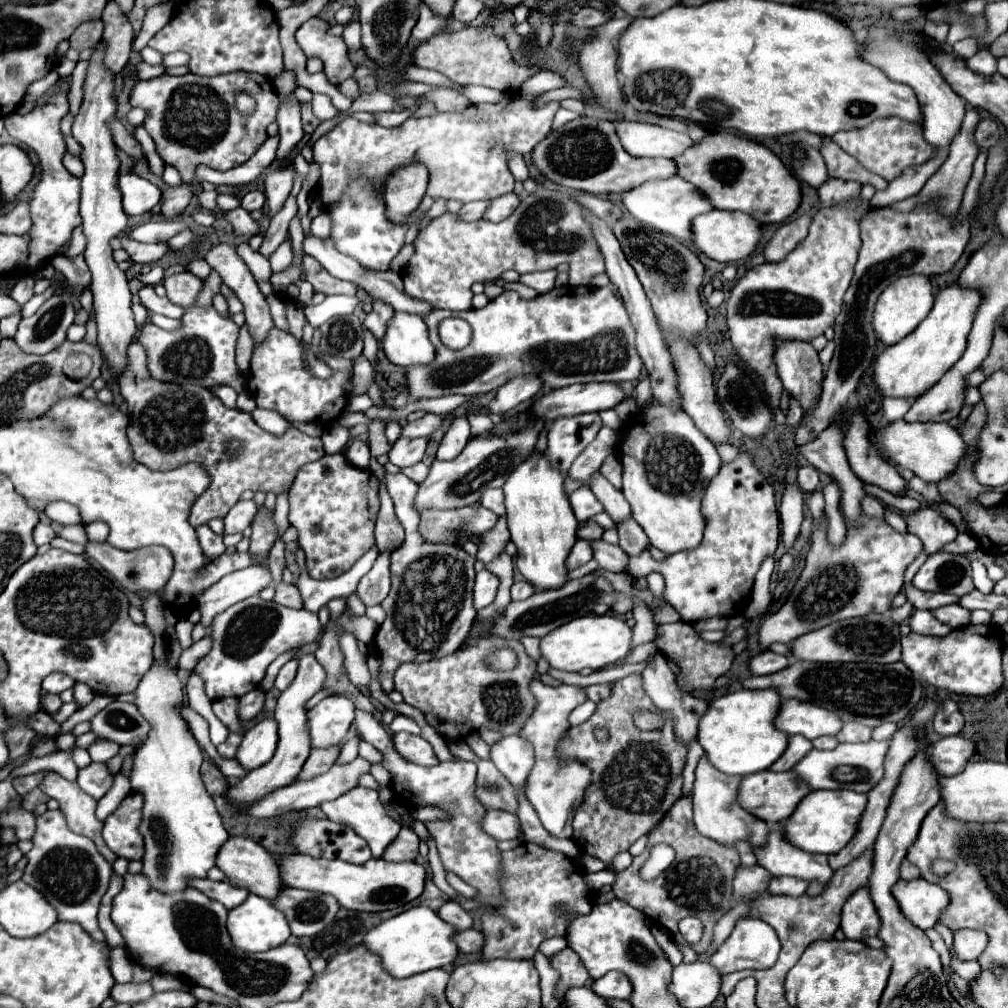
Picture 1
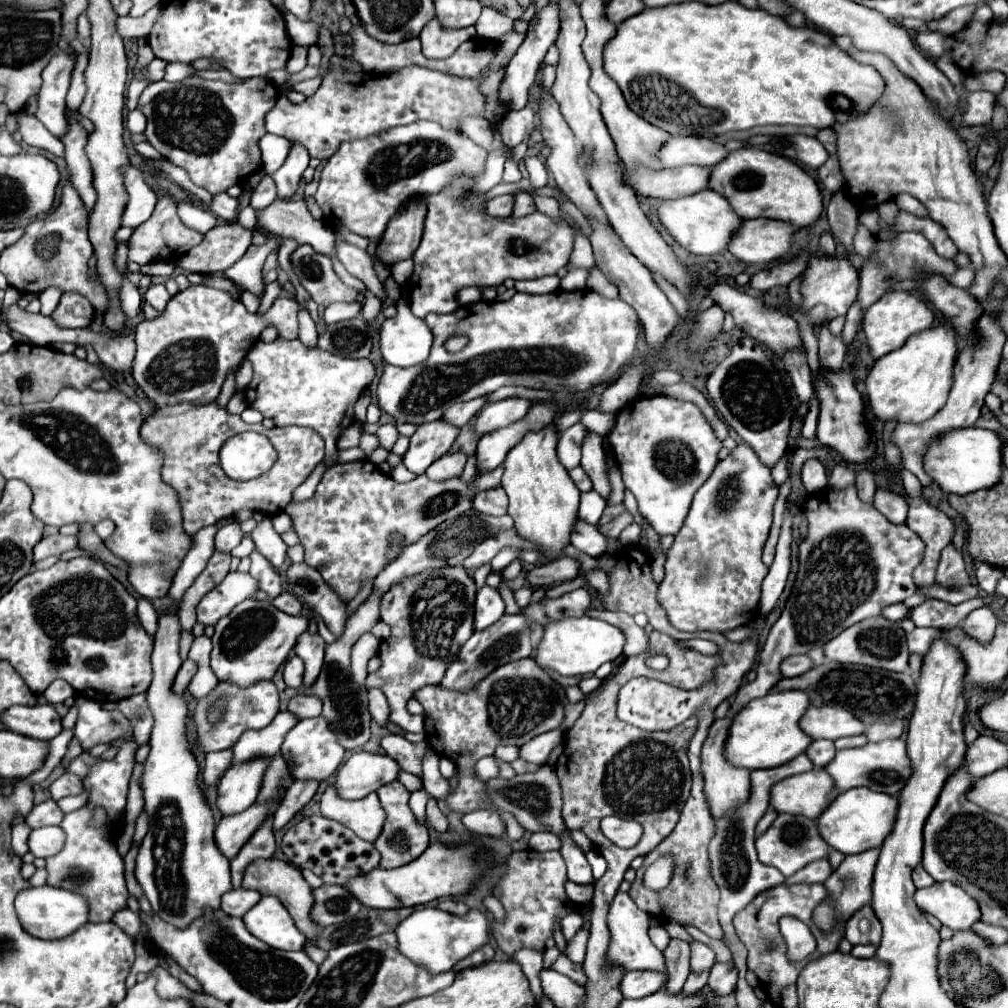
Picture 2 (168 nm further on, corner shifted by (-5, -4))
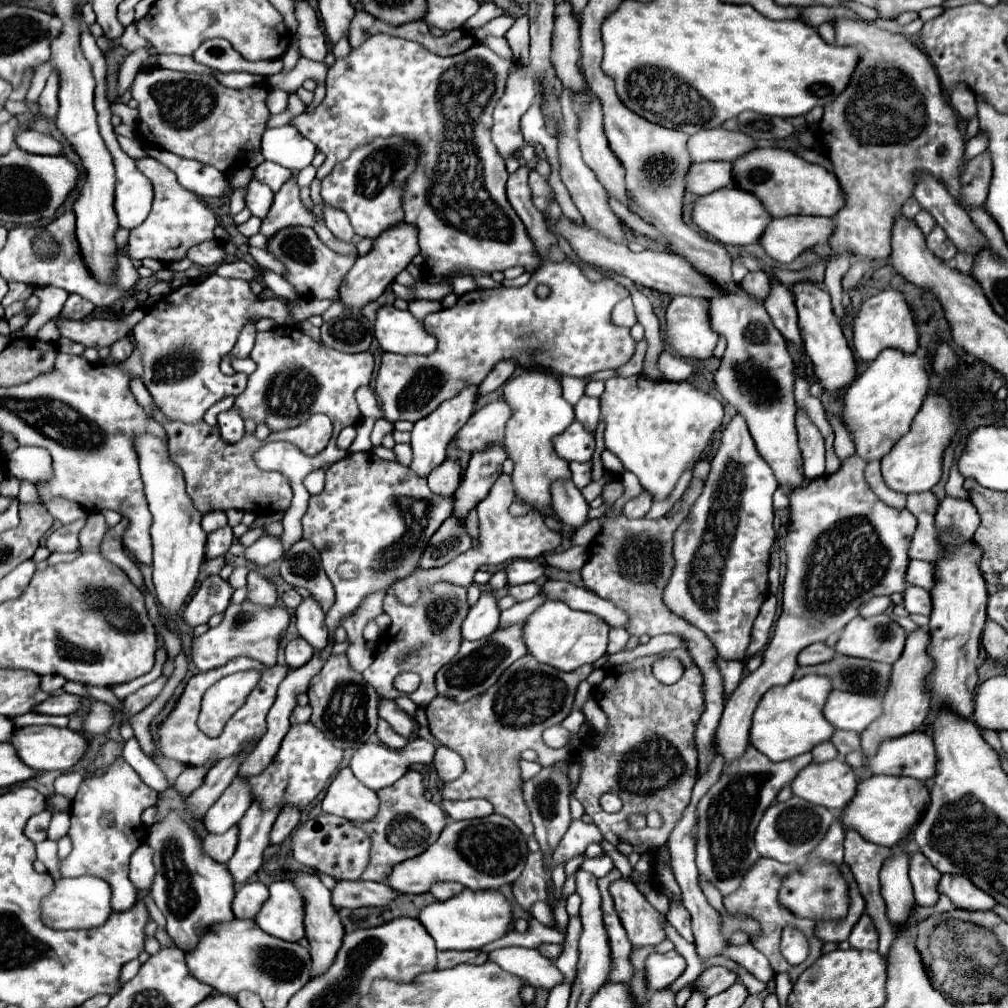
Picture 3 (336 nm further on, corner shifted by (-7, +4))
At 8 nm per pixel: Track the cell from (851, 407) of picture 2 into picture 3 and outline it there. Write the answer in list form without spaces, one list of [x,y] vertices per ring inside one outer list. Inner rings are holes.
[[[813,281],[793,283],[793,297],[799,313],[799,331],[803,337],[803,347],[811,357],[811,361],[815,363],[815,375],[829,395],[837,395],[839,389],[847,387],[855,379],[855,359],[841,333],[839,321],[833,315],[831,297]]]

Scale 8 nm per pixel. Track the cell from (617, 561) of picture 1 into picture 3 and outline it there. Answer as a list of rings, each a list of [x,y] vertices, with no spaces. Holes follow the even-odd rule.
[[[567,479],[567,481],[555,481],[555,485],[551,485],[551,497],[553,497],[551,499],[553,511],[559,515],[559,519],[567,527],[577,529],[577,527],[585,525],[589,505],[583,499],[581,491],[573,485],[571,479]]]

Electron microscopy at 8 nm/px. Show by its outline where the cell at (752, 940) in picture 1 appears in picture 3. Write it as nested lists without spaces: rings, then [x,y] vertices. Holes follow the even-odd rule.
[[[709,967],[707,971],[703,971],[693,983],[693,991],[701,991],[707,999],[729,989],[733,983],[737,981],[737,975],[731,973],[729,969],[725,967]]]

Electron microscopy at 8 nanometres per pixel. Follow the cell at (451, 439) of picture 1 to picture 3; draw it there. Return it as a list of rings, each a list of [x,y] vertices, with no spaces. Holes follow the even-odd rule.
[[[445,459],[445,463],[439,465],[439,467],[429,475],[429,489],[431,489],[435,495],[449,497],[449,495],[453,495],[455,489],[459,487],[459,481],[461,481],[459,461]]]

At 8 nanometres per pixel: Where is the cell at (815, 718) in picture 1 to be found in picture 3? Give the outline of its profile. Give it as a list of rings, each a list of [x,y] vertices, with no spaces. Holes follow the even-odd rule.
[[[833,691],[825,705],[825,717],[837,729],[861,733],[883,713],[881,701],[881,697],[869,697],[865,693]]]

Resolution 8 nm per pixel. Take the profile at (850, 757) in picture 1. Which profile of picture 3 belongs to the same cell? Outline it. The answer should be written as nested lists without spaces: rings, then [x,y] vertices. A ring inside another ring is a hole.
[[[913,731],[905,737],[897,737],[897,739],[889,739],[889,741],[883,741],[877,749],[877,753],[871,757],[871,761],[867,761],[863,757],[861,751],[853,751],[845,757],[845,761],[853,767],[853,769],[859,769],[863,767],[865,763],[869,763],[871,771],[875,775],[905,775],[905,777],[913,777],[913,779],[919,779],[919,781],[929,781],[935,777],[937,773],[937,755],[935,755],[935,747],[933,747],[933,739],[931,735],[927,735],[925,731]]]

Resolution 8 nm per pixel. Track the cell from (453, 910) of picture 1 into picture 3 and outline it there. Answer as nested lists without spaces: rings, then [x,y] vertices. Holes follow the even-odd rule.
[[[439,881],[439,883],[431,885],[431,889],[429,889],[429,893],[433,893],[437,897],[437,901],[447,901],[449,897],[453,897],[453,895],[457,895],[461,891],[463,891],[463,885],[459,885],[459,883],[445,883],[445,881]]]

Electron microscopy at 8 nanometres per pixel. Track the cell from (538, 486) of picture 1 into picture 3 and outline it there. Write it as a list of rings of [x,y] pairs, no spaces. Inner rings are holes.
[[[523,369],[519,375],[513,375],[503,385],[503,399],[513,409],[505,431],[505,451],[515,461],[511,477],[517,499],[531,503],[537,511],[547,511],[551,505],[551,483],[571,477],[569,463],[555,453],[551,441],[575,419],[573,405],[563,399],[557,375],[543,369]]]

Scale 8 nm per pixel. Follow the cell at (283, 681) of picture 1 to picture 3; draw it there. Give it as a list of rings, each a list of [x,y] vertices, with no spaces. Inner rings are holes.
[[[297,637],[297,639],[287,643],[287,647],[285,647],[285,661],[293,669],[297,669],[297,667],[305,665],[313,657],[313,653],[315,653],[315,649],[303,637]]]

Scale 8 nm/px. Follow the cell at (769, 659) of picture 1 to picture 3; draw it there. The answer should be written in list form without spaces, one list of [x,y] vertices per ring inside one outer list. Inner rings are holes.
[[[813,643],[811,647],[805,647],[799,653],[799,665],[819,665],[823,661],[829,661],[835,655],[833,647],[827,647],[825,643]]]

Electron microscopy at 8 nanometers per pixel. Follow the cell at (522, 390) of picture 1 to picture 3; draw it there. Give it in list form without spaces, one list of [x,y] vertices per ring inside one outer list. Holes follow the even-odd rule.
[[[493,401],[481,407],[469,417],[469,421],[455,435],[453,439],[455,447],[467,453],[475,453],[495,443],[503,445],[505,423],[509,417],[511,409],[505,405],[505,401]]]

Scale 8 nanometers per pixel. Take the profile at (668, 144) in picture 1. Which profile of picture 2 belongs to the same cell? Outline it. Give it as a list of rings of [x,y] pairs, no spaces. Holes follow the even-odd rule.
[[[685,135],[685,137],[669,137],[653,157],[663,167],[683,167],[683,165],[703,165],[713,167],[727,155],[721,143],[715,143],[707,137]]]

